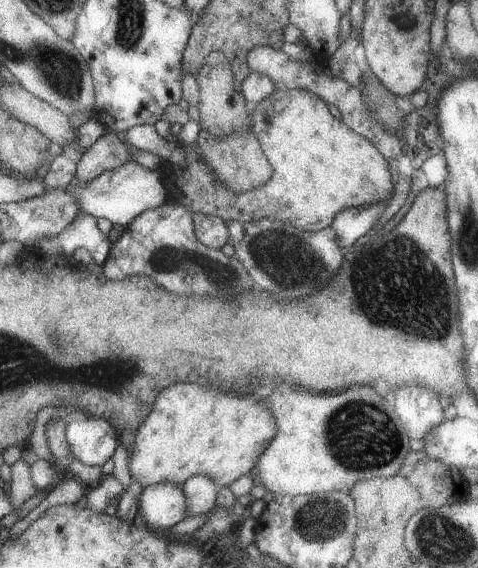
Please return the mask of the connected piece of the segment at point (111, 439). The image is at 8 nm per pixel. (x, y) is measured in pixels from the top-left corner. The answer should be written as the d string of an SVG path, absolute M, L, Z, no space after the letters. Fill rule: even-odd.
M87 415L65 423L65 438L73 457L84 465L102 465L118 447L114 425Z

